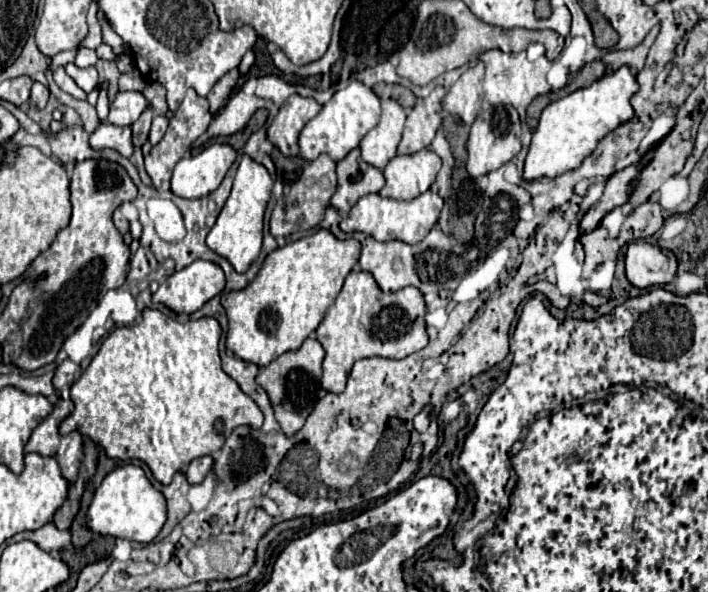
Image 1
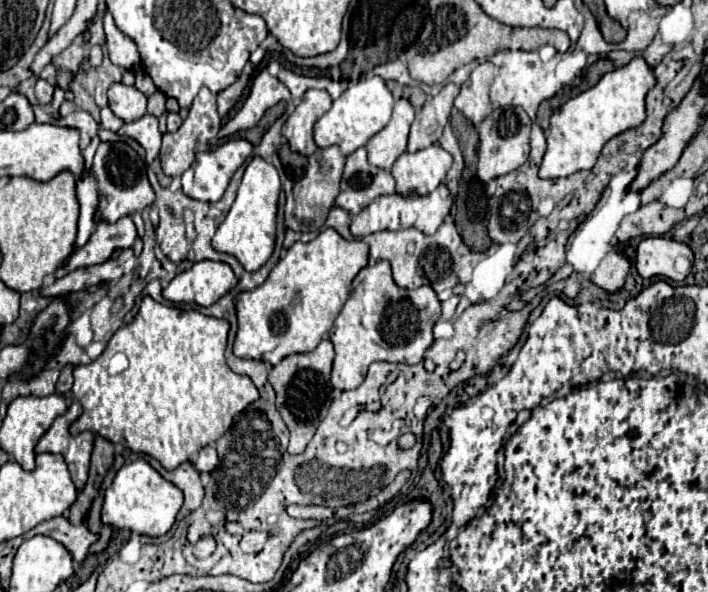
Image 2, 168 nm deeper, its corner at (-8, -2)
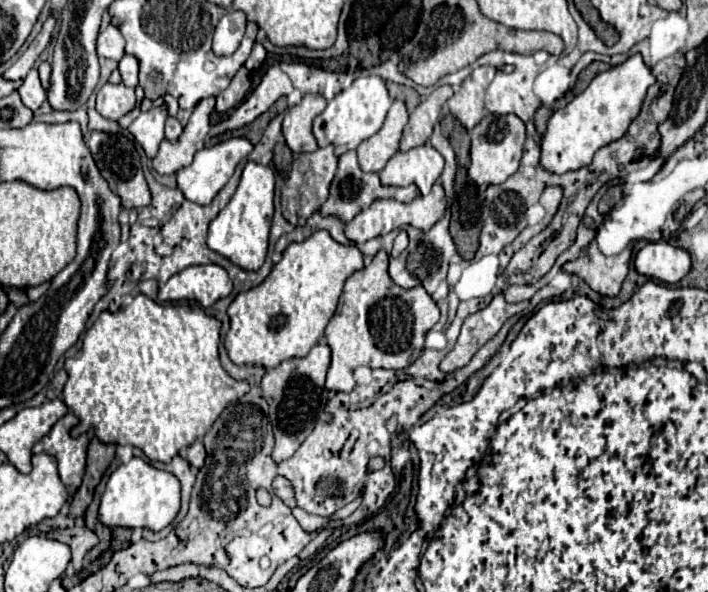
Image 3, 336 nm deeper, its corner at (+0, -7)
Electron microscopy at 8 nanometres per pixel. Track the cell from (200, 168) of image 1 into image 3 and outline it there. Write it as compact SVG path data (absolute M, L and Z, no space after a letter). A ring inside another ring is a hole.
M230 138L212 148L204 148L194 154L194 160L188 168L182 168L176 174L178 188L182 190L186 200L196 202L200 206L208 206L214 200L214 196L220 192L220 188L228 182L228 178L234 174L234 170L242 162L242 158L246 158L250 152L252 152L252 144L246 138Z

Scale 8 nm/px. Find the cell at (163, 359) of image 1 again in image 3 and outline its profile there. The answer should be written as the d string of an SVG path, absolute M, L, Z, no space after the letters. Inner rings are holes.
M138 294L132 304L128 304L122 312L116 312L116 314L110 314L110 312L102 312L98 316L98 320L88 328L86 336L84 336L84 346L82 350L74 356L74 358L66 358L64 362L64 368L68 372L68 382L64 386L64 404L74 412L78 414L78 426L72 428L70 435L74 438L80 436L80 434L87 434L90 438L96 436L100 442L104 444L120 444L120 446L136 446L140 448L150 460L158 460L158 462L164 462L168 464L174 456L178 456L178 452L182 448L188 448L194 440L198 438L204 438L204 434L212 428L214 420L222 414L222 410L236 400L236 390L248 390L250 386L246 382L240 382L240 380L234 380L230 378L224 368L221 366L220 360L218 360L218 344L220 344L220 330L221 323L216 318L210 318L206 316L198 304L182 304L182 306L162 306L162 304L156 304L154 300L150 300L148 296L144 294ZM100 354L106 354L108 358L106 360L100 360Z

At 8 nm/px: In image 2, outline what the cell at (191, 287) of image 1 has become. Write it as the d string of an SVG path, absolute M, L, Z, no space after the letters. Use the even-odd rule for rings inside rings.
M198 261L188 271L176 275L162 291L164 299L172 303L212 305L238 283L232 267L220 261Z

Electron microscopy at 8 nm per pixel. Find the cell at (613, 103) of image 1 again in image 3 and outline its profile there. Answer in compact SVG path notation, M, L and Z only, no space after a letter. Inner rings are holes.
M634 54L624 64L598 74L582 94L550 116L546 134L542 136L542 168L554 174L564 174L588 166L598 148L622 138L628 132L630 122L640 112L646 90L654 82L656 78L642 62L640 54Z

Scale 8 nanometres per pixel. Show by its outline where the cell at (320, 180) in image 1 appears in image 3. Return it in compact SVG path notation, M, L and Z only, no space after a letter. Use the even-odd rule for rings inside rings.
M332 146L318 148L316 152L310 152L310 154L298 154L294 158L292 172L290 172L290 178L286 182L286 188L284 188L281 197L281 201L284 201L282 204L283 216L290 224L304 226L306 220L316 210L320 210L320 206L328 198L328 188L330 188L330 182L336 174L336 164L338 164L338 158L334 156Z

